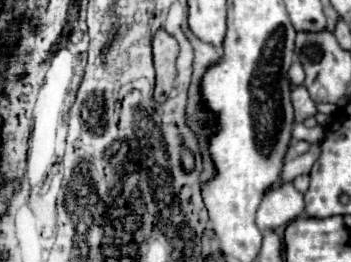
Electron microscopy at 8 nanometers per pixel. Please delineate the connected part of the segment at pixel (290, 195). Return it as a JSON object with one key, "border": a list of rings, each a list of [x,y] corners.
{"border":[[[292,183],[266,193],[264,199],[270,199],[270,207],[272,207],[270,211],[274,211],[274,217],[272,217],[272,221],[258,221],[258,217],[256,217],[256,225],[262,231],[286,227],[290,221],[298,219],[304,213],[304,195],[300,191],[296,191]]]}

